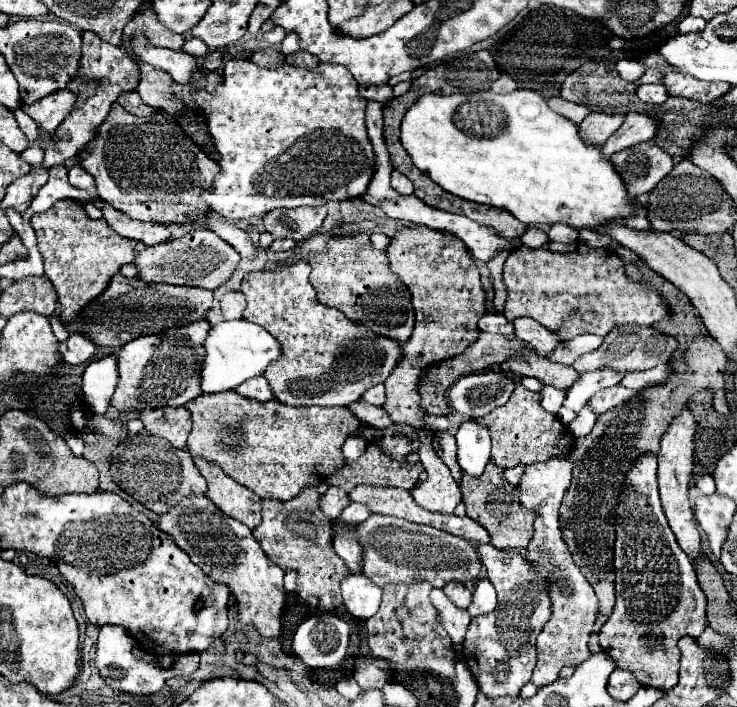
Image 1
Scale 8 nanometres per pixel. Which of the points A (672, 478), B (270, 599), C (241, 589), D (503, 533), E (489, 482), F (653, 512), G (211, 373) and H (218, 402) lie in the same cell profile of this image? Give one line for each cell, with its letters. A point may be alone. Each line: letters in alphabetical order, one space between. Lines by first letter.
A
B C
D E
F
G
H

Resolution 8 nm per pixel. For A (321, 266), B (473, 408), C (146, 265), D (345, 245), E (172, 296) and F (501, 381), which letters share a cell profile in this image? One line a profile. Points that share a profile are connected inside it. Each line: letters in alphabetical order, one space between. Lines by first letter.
A D
B F
C
E

